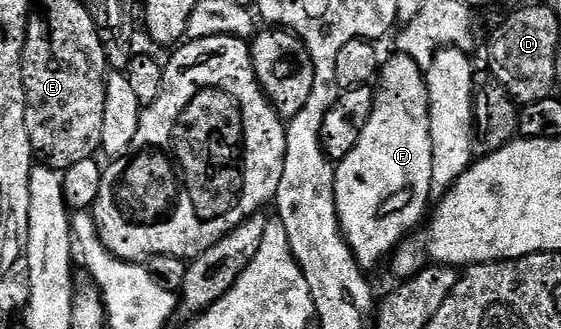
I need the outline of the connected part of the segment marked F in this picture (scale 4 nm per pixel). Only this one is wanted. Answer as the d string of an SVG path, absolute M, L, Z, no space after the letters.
M395 53L393 57L381 63L376 79L374 111L368 124L364 124L364 132L360 132L356 148L352 148L352 152L348 152L348 156L337 163L334 171L336 212L342 237L354 251L354 258L359 266L366 272L393 255L407 235L417 228L418 221L427 217L428 207L432 202L432 142L429 140L426 76L423 67L414 63L407 54Z

